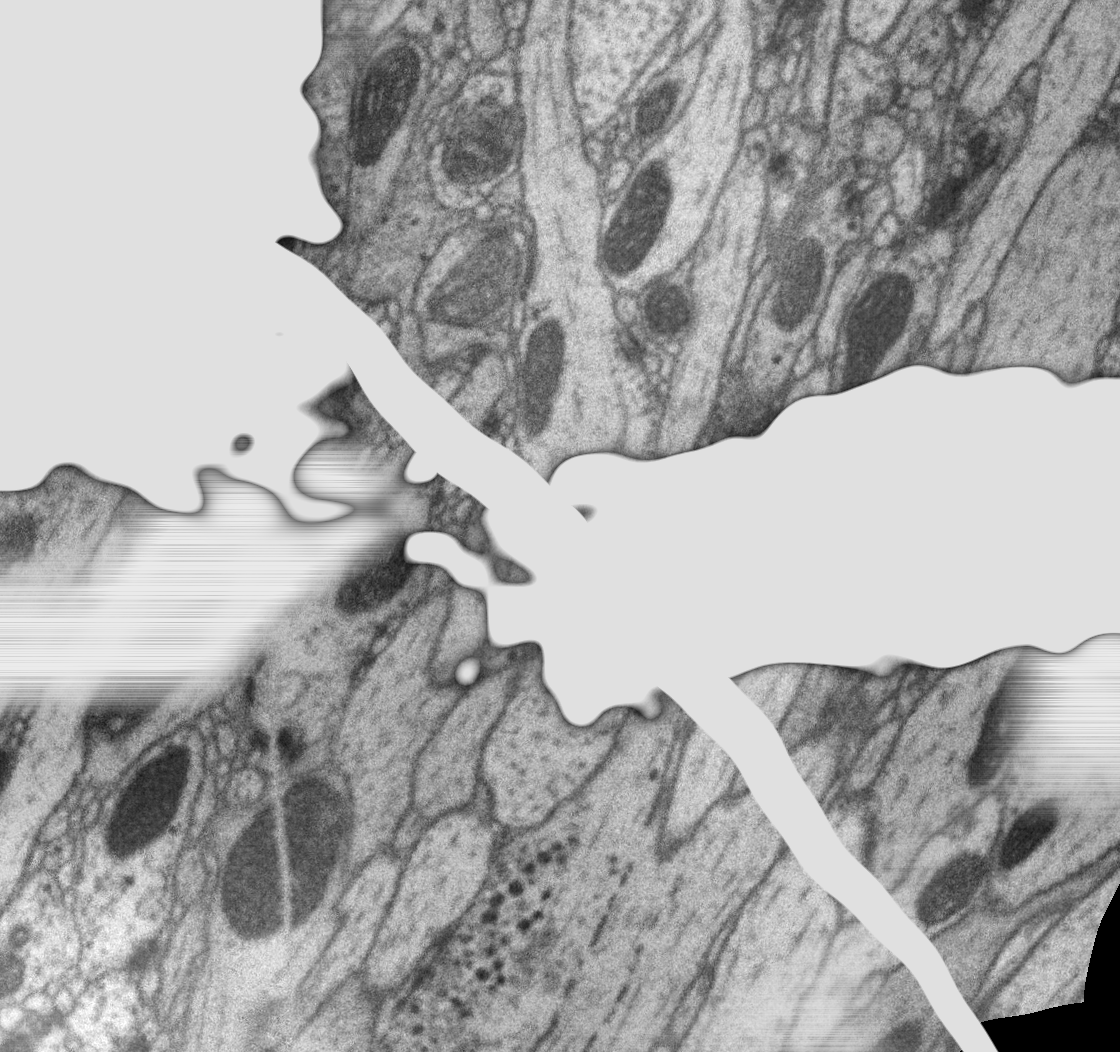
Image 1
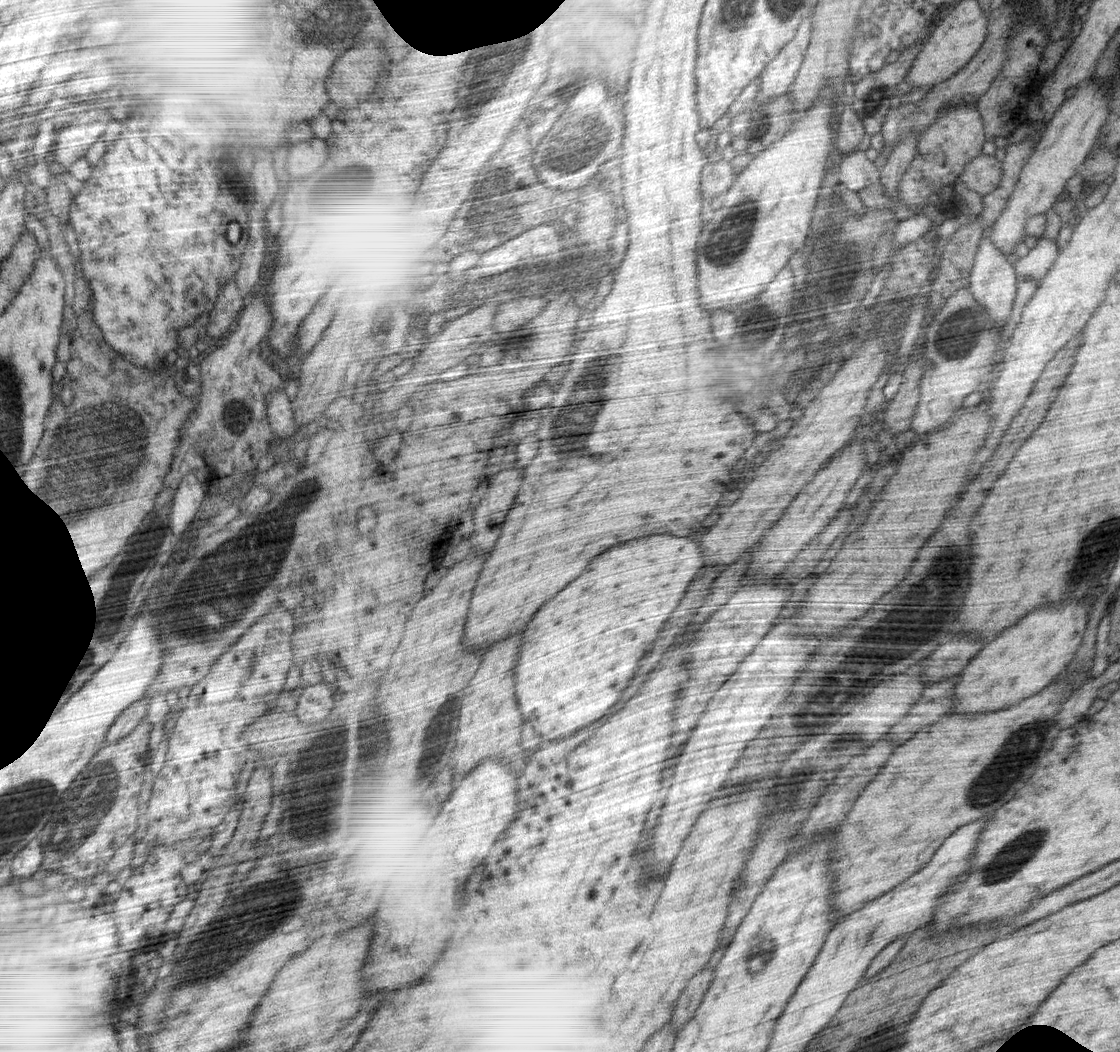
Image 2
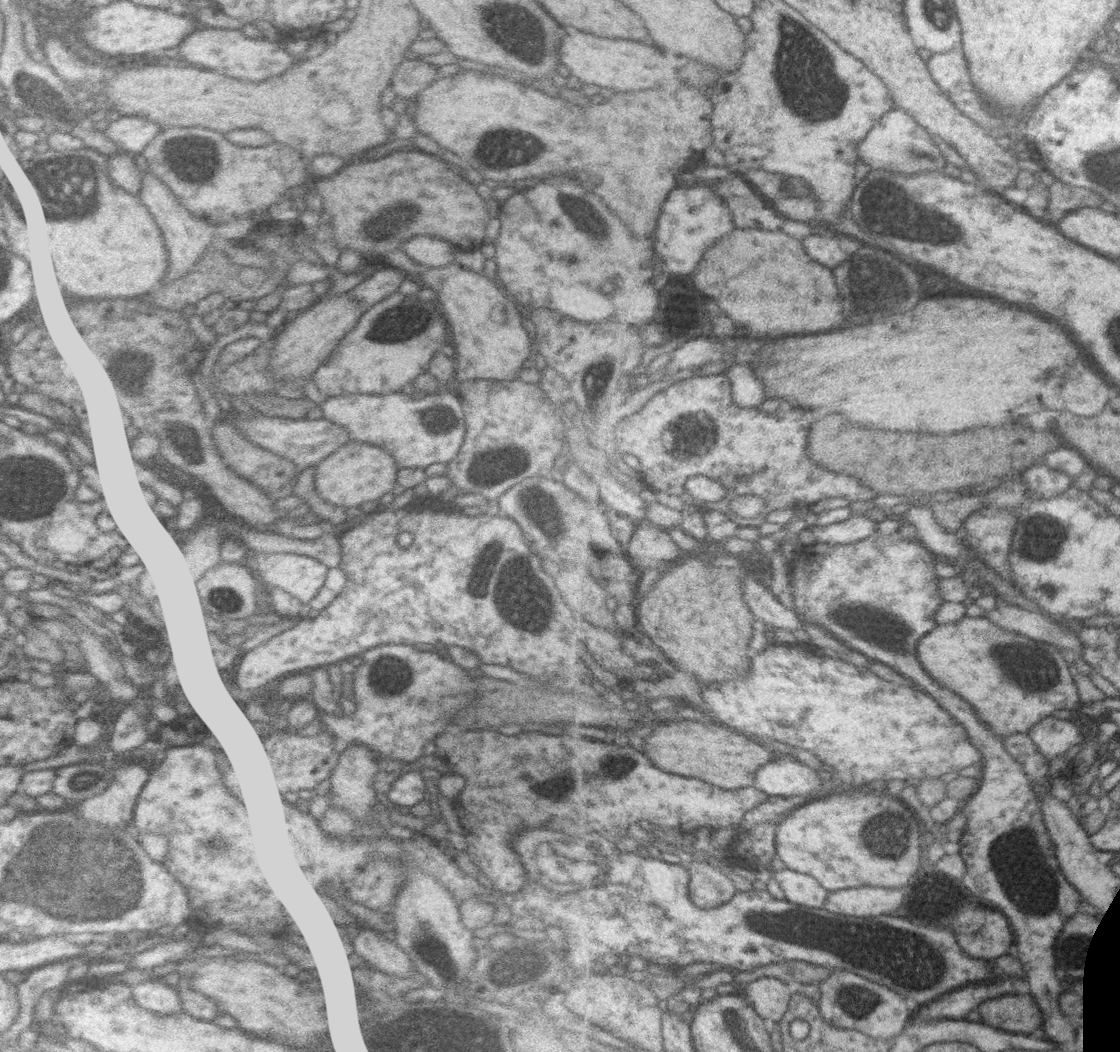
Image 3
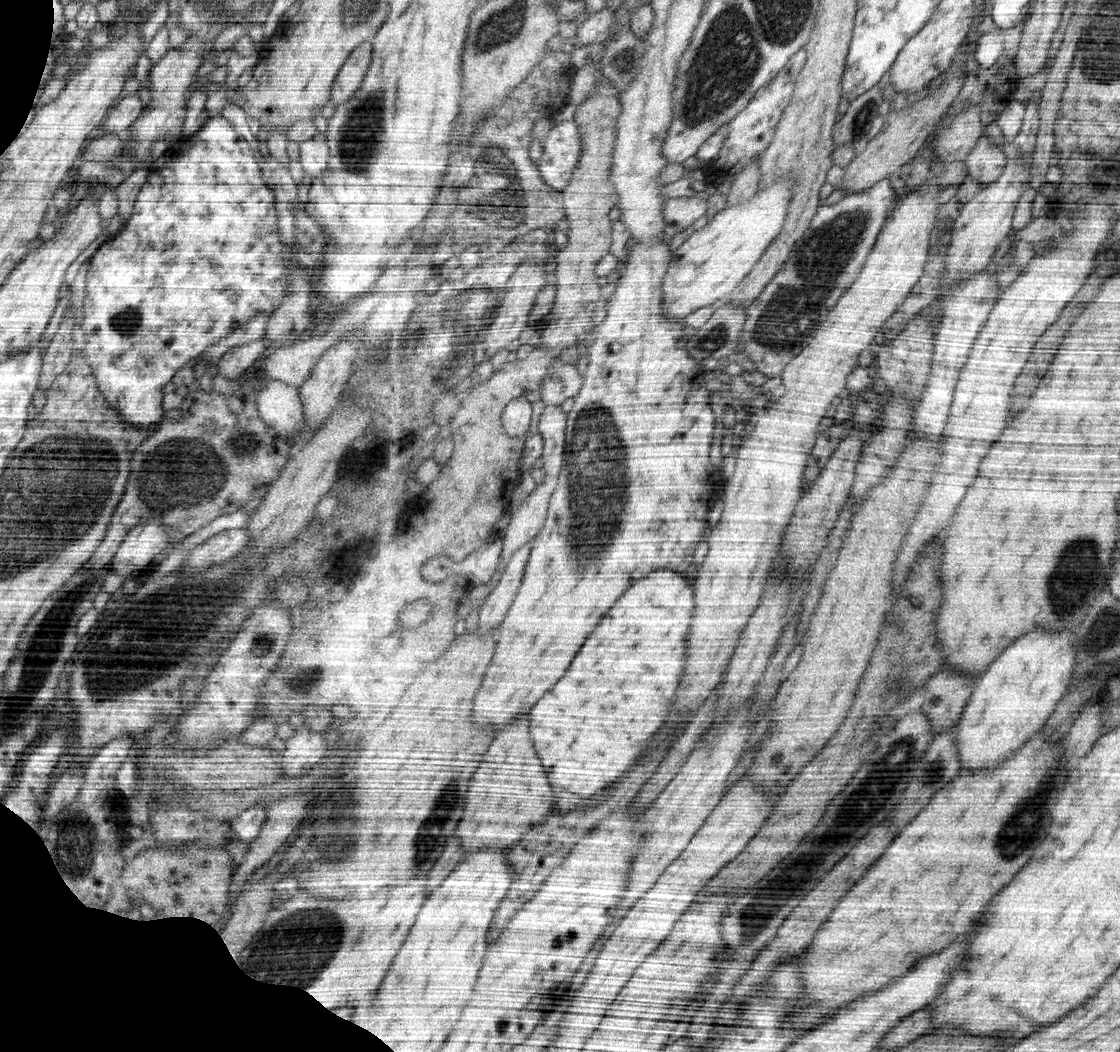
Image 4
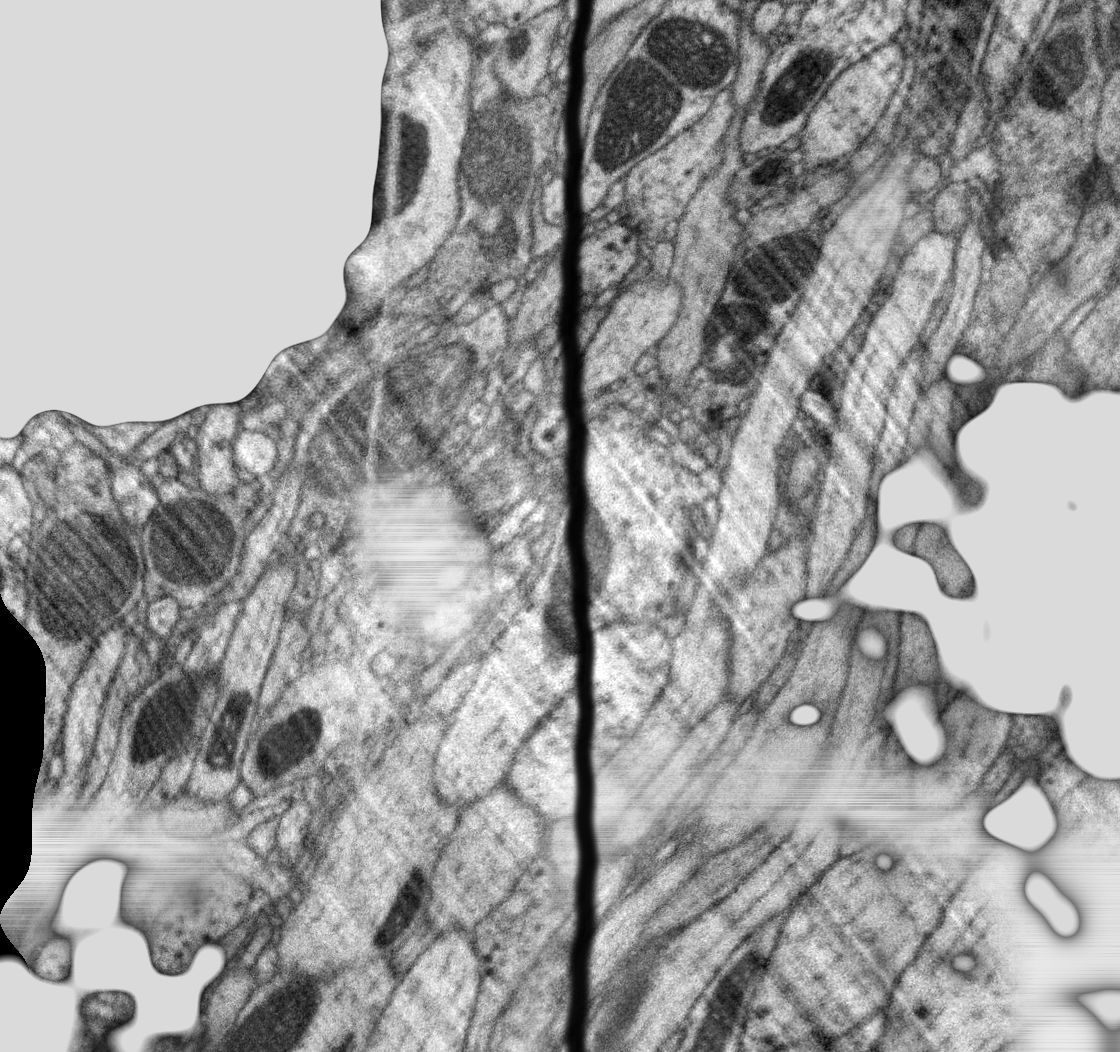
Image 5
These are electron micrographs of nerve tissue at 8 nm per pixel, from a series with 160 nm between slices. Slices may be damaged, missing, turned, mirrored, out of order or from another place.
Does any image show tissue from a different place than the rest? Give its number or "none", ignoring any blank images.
3

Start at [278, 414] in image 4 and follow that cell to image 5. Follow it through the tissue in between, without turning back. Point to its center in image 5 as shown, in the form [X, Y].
[254, 451]

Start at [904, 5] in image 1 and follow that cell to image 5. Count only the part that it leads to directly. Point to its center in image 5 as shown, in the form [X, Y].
[854, 106]

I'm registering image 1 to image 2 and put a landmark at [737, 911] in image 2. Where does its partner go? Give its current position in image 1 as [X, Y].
[703, 967]

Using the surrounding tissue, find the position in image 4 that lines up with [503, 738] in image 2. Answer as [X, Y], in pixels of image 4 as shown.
[533, 780]

